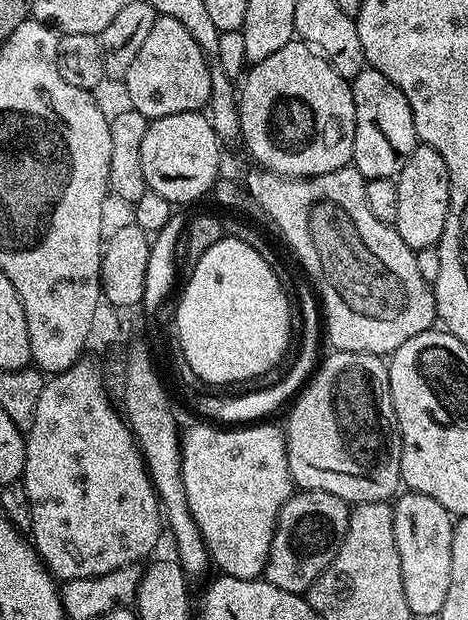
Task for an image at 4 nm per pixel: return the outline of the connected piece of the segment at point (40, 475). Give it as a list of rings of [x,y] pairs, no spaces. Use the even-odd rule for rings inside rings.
[[[81,359],[63,373],[56,373],[44,384],[41,391],[41,399],[37,399],[37,411],[33,411],[33,427],[26,430],[25,440],[27,450],[25,451],[25,467],[21,483],[25,487],[25,495],[29,497],[29,511],[31,512],[31,523],[29,526],[29,537],[33,542],[33,548],[39,554],[40,561],[43,562],[44,569],[52,577],[60,582],[69,579],[89,579],[97,575],[105,575],[109,571],[117,571],[117,567],[125,567],[142,562],[142,557],[150,558],[151,552],[155,549],[155,544],[159,541],[159,525],[161,529],[161,506],[159,497],[151,485],[151,476],[147,473],[147,465],[143,462],[143,456],[139,451],[139,445],[135,442],[135,437],[131,434],[126,420],[121,416],[120,410],[111,406],[111,401],[107,398],[107,389],[103,386],[105,382],[104,374],[98,364]]]

